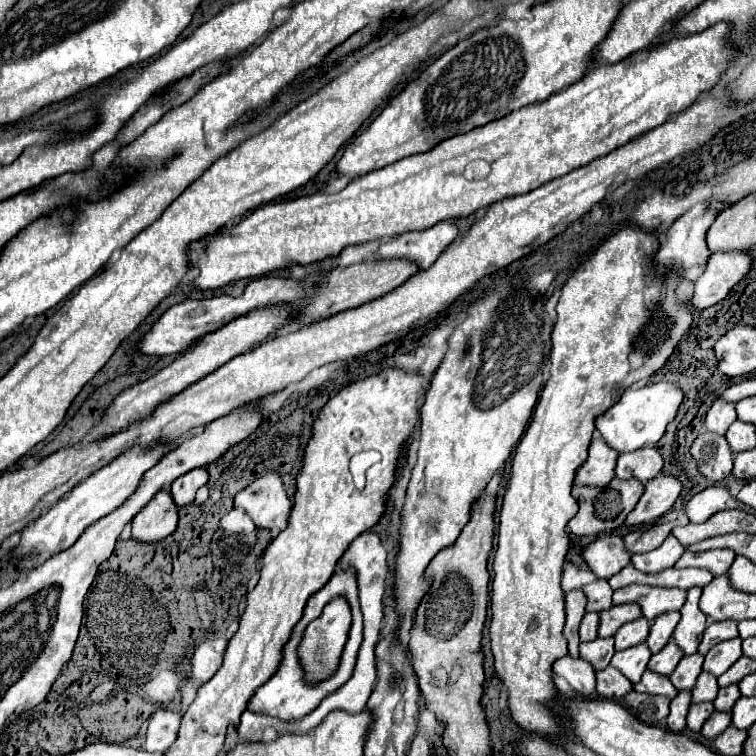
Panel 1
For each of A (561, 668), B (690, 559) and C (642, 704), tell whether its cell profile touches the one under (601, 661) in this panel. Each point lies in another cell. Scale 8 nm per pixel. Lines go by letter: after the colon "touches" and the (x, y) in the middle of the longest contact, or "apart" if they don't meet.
A: touches (589, 662)
B: apart
C: apart

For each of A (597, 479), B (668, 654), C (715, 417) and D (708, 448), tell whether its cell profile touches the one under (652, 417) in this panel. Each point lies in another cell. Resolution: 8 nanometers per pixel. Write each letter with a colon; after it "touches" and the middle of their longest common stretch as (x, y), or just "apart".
A: touches (610, 445)
B: apart
C: apart
D: apart

